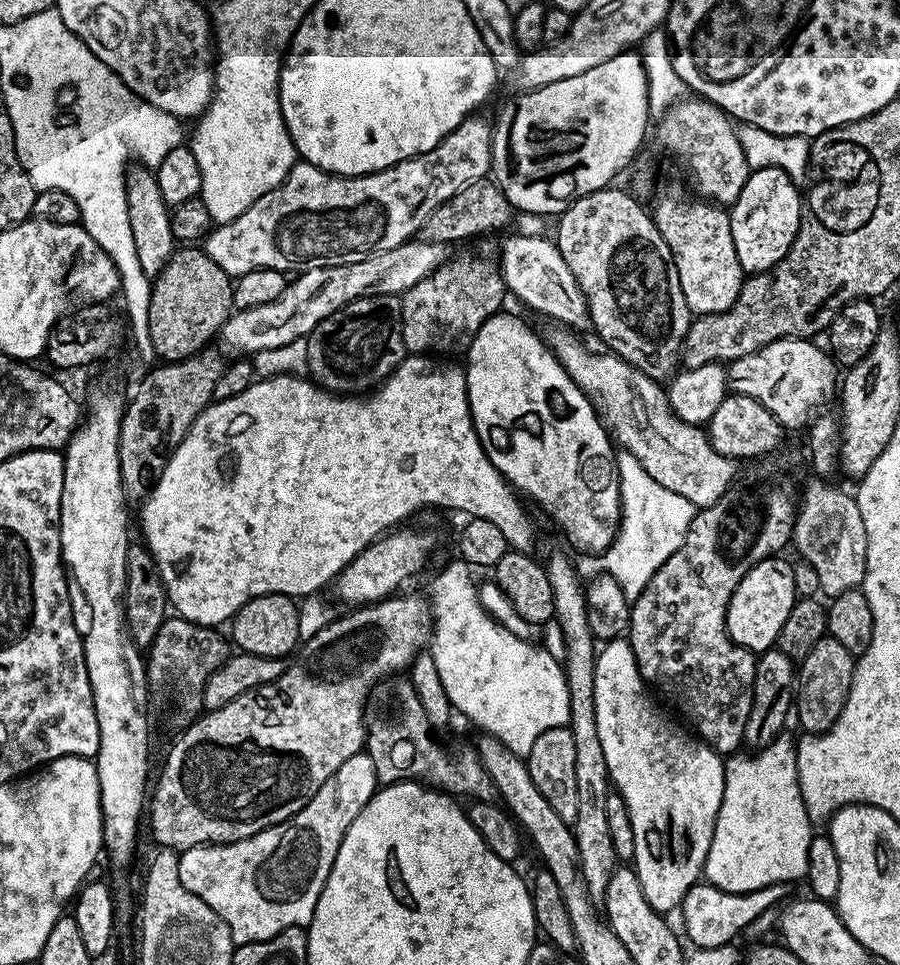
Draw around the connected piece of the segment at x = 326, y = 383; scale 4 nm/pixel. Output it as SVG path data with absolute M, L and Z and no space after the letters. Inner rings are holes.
M367 296L342 306L306 338L307 371L321 388L333 394L360 394L379 385L404 361L406 349L400 325L400 296Z

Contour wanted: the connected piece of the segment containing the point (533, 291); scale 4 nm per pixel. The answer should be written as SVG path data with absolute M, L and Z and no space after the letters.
M512 236L500 252L498 271L504 277L504 286L524 304L529 304L536 312L550 316L568 328L588 328L588 303L582 290L570 274L570 266L562 258L551 239L543 240L540 236Z

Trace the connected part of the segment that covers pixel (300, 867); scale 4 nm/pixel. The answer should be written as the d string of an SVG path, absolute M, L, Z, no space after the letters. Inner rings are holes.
M367 754L352 756L346 762L342 762L342 766L338 771L336 771L335 774L321 786L318 790L318 794L314 794L312 801L308 803L301 812L294 814L290 819L285 820L283 824L274 824L266 830L256 832L250 838L246 838L245 840L235 840L233 844L199 844L197 848L183 849L183 852L179 855L182 886L186 886L186 890L198 894L198 898L202 898L206 901L206 903L228 923L230 930L232 931L232 939L237 945L252 944L256 940L269 940L287 928L307 926L312 923L312 915L316 909L316 903L322 894L322 890L326 886L326 878L334 866L334 858L338 854L338 846L342 842L346 830L352 825L354 818L358 818L358 814L366 807L366 805L368 805L372 800L372 797L376 795L377 791L378 781L376 779L376 767L374 766L372 759L367 756Z

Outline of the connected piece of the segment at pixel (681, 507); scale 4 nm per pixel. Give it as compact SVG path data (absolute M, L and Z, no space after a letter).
M619 453L618 471L620 473L620 527L619 543L624 543L624 556L628 560L640 559L641 585L648 584L652 575L676 550L682 546L688 533L688 527L697 509L682 494L666 490L656 481L655 475L648 472L631 456L630 453Z

